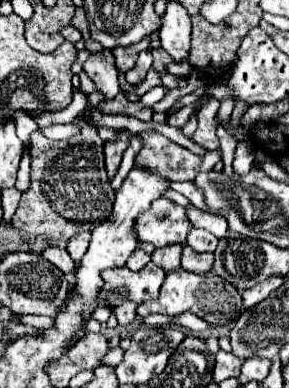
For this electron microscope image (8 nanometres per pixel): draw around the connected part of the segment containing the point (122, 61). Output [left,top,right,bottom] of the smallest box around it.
[113,37,151,73]

